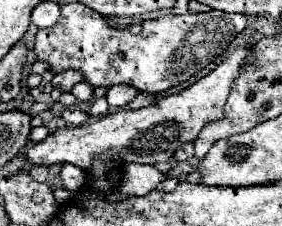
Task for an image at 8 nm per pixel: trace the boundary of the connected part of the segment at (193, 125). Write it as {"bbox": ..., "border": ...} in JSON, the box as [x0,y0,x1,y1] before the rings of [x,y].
{"bbox":[29,48,249,170],"border":[[[237,48],[223,64],[219,64],[211,74],[195,82],[193,86],[161,98],[157,104],[139,110],[119,110],[115,114],[103,116],[97,122],[89,122],[87,126],[77,128],[61,128],[49,134],[43,142],[29,146],[29,162],[37,166],[51,166],[55,162],[69,162],[83,170],[93,166],[93,158],[103,158],[103,162],[119,160],[123,164],[139,162],[139,164],[159,164],[169,160],[179,146],[185,142],[193,142],[201,128],[207,122],[223,118],[223,104],[231,92],[233,80],[239,76],[241,66],[245,64],[249,48]]]}

